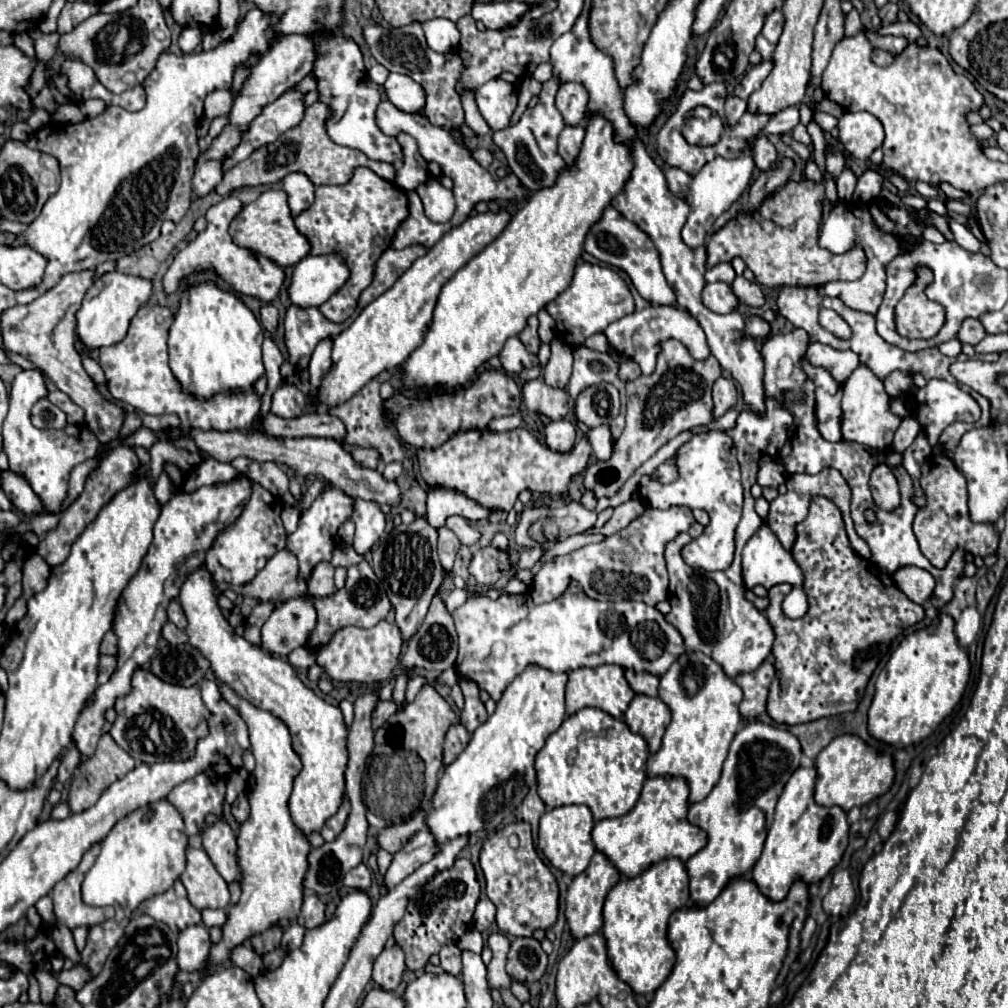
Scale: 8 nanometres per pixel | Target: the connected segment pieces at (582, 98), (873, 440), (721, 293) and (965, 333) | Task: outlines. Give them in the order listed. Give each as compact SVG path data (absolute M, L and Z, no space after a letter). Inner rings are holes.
M565 82L555 98L557 110L563 114L565 124L569 126L579 126L587 118L587 104L589 104L589 94L585 86L577 82Z
M865 364L853 370L842 385L841 401L843 438L869 446L871 450L885 450L893 442L893 434L901 424L901 418L891 412L891 396L885 392L883 380L879 380Z
M715 282L715 284L707 284L703 290L703 304L717 312L717 314L729 314L733 310L739 308L741 300L735 296L735 292L731 290L729 284L725 282Z
M967 318L963 324L961 324L961 330L959 330L959 340L963 342L963 344L979 344L983 338L987 336L987 332L985 332L985 328L983 328L983 324L979 322L979 320L975 320L975 318Z

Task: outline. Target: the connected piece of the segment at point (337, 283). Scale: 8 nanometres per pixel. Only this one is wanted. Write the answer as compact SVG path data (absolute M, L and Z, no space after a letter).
M341 254L305 256L293 270L289 300L297 306L321 306L349 280L349 268Z

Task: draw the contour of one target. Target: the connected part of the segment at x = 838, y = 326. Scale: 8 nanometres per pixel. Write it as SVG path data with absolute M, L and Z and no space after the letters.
M821 310L819 322L821 322L823 328L827 328L829 332L833 332L839 338L849 338L849 334L851 334L851 330L845 324L845 320L839 314L835 314L833 310Z

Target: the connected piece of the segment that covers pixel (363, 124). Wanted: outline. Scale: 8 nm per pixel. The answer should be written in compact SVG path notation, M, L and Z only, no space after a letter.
M335 32L335 36L329 40L321 38L317 50L319 58L313 76L319 78L319 100L333 110L333 116L327 120L327 132L331 140L363 152L371 160L399 164L403 150L397 138L383 134L375 122L375 110L381 102L381 94L377 88L367 86L367 72L359 46L353 40L345 40L341 32Z

